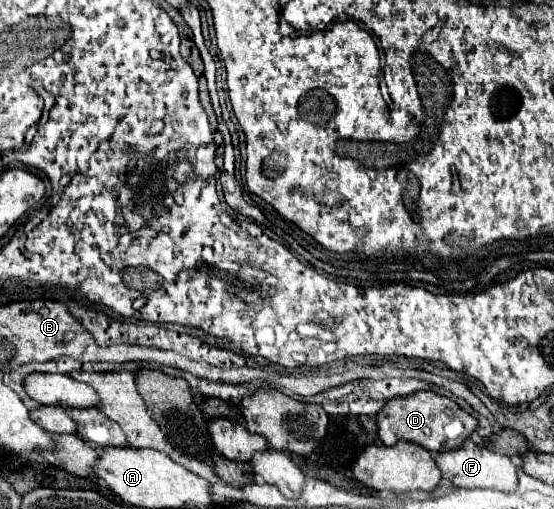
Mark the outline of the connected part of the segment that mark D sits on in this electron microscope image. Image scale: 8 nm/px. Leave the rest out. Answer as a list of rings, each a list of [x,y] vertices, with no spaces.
[[[417,392],[387,402],[381,414],[377,414],[377,428],[379,428],[377,434],[381,442],[385,442],[385,446],[395,446],[399,440],[405,440],[439,454],[461,448],[461,444],[479,428],[479,420],[461,410],[451,398],[439,396],[435,392]]]

